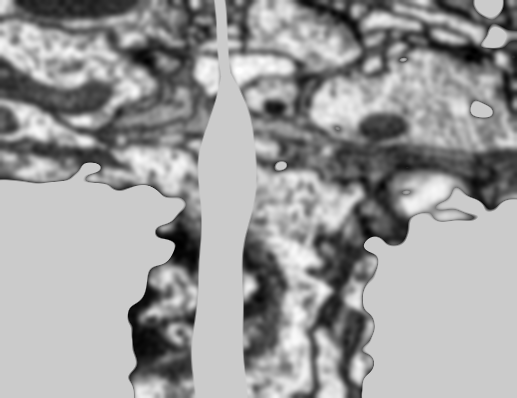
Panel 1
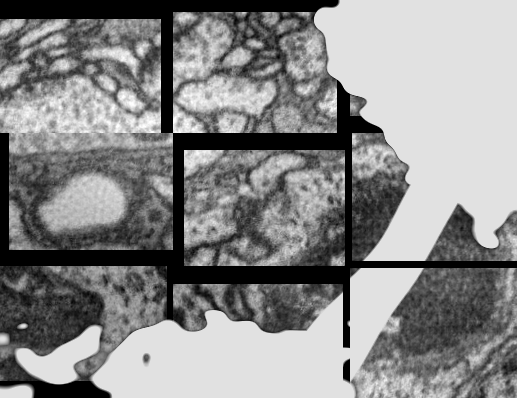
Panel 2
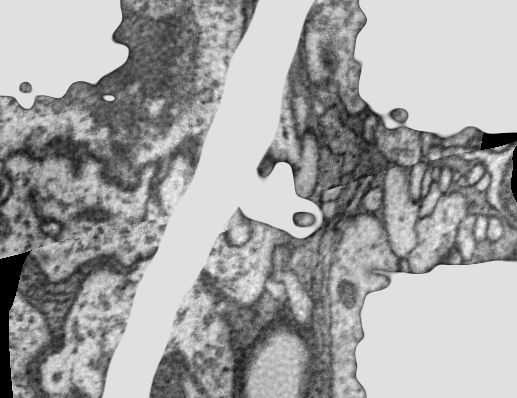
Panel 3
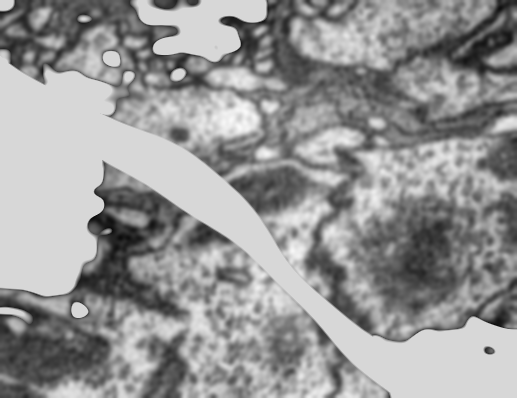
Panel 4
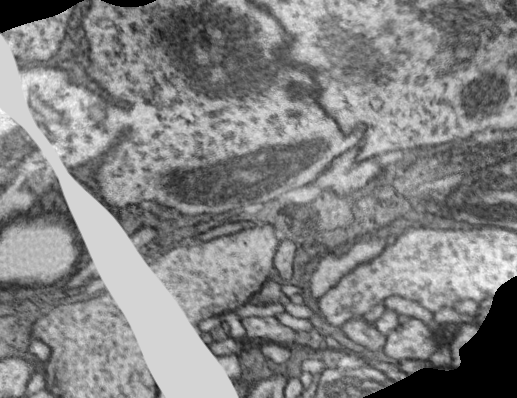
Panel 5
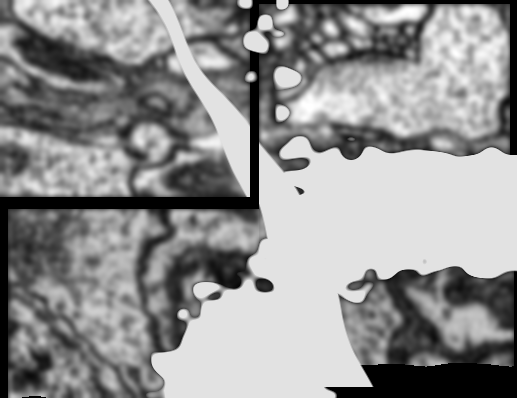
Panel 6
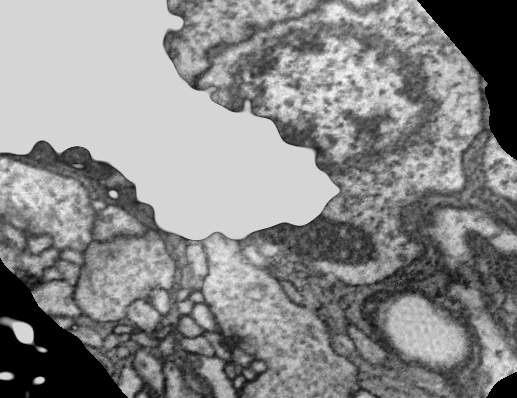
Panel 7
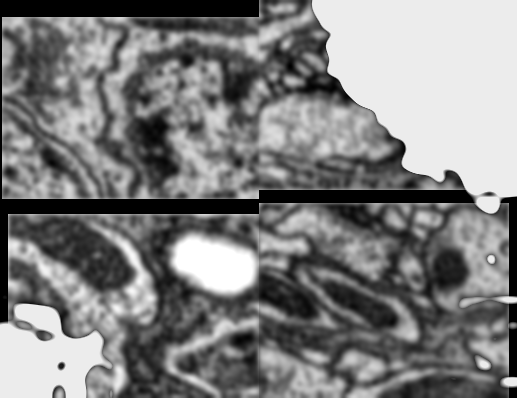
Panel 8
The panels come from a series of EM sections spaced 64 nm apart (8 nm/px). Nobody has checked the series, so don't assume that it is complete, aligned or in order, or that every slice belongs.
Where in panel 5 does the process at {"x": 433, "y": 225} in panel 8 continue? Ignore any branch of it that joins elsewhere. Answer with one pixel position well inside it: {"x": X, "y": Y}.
{"x": 385, "y": 322}

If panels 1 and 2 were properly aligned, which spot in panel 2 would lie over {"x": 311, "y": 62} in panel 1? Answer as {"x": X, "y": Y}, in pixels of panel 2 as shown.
{"x": 188, "y": 87}

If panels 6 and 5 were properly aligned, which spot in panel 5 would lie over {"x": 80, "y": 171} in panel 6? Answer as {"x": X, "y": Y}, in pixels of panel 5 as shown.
{"x": 415, "y": 115}

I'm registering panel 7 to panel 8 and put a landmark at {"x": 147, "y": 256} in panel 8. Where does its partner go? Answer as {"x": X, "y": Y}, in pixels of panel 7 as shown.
{"x": 379, "y": 287}

